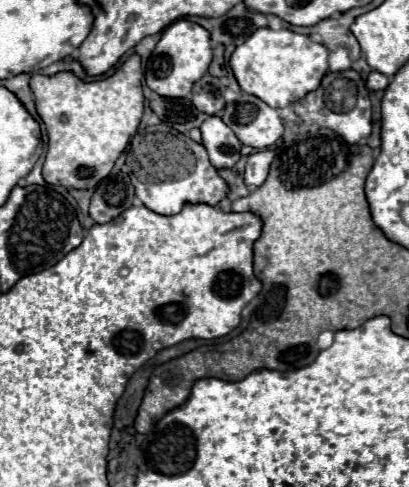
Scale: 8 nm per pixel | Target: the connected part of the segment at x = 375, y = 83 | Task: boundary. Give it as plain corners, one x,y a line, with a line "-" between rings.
377,71
369,73
369,77
367,77
369,89
385,89
387,85
389,85
389,77
385,77
383,73
377,73

